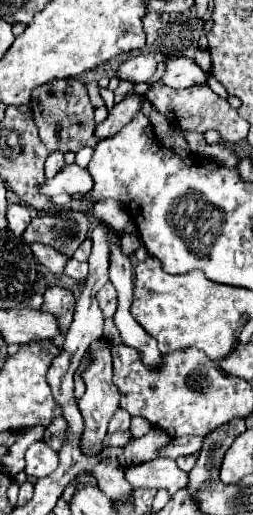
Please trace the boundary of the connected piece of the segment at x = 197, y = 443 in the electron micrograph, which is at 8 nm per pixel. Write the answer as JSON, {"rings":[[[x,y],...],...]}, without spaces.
{"rings":[[[175,437],[159,449],[159,457],[177,459],[179,455],[193,455],[201,449],[203,437]]]}

